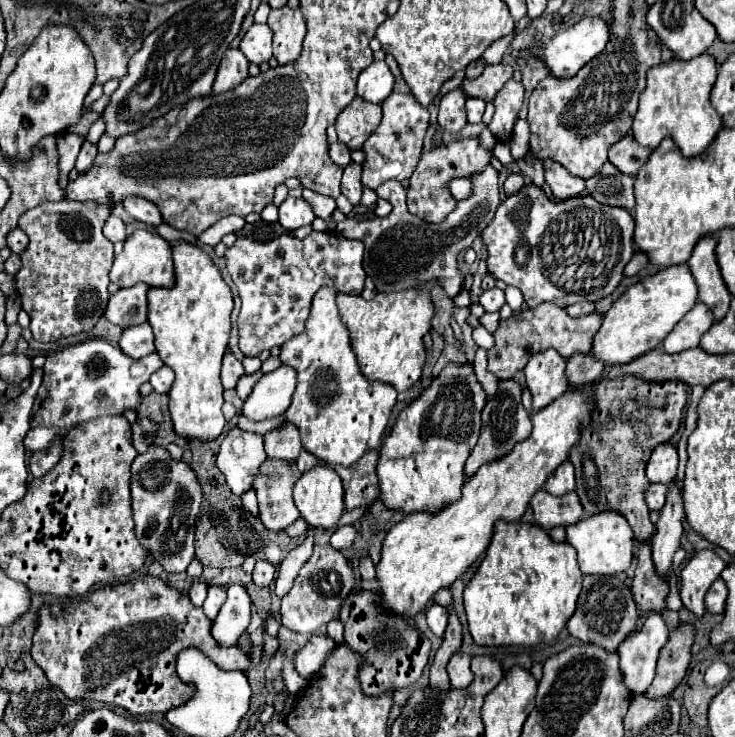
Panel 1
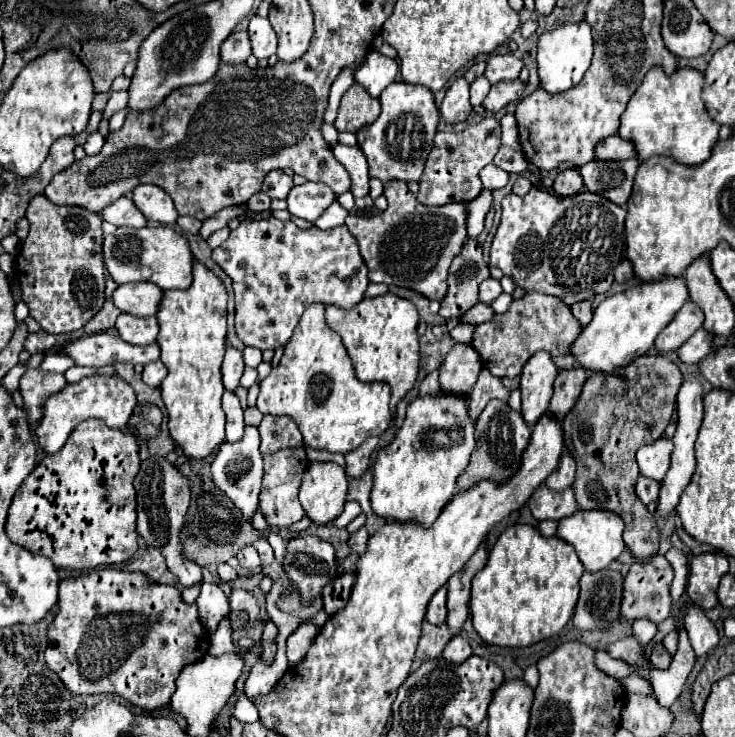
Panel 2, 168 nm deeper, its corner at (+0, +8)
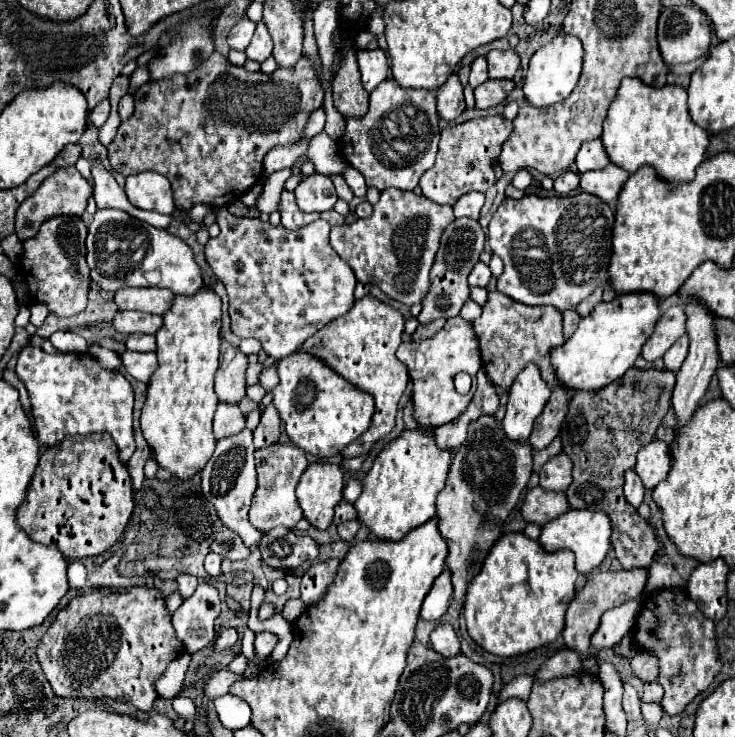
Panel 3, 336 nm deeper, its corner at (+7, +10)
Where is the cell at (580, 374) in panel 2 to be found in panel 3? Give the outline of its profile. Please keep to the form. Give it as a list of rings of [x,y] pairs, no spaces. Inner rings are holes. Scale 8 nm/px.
[[[558,385],[552,391],[550,401],[546,403],[542,415],[536,419],[534,431],[532,431],[530,439],[528,439],[528,443],[530,443],[530,447],[534,451],[546,449],[552,443],[552,439],[560,433],[566,411],[568,411],[568,393],[560,393],[560,385]]]

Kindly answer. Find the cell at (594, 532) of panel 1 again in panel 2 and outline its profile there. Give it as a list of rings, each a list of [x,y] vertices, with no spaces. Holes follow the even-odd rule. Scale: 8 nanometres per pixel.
[[[577,511],[575,515],[561,519],[557,529],[557,537],[575,547],[583,567],[591,573],[609,567],[609,563],[615,561],[625,551],[621,535],[623,535],[623,519],[611,511]]]

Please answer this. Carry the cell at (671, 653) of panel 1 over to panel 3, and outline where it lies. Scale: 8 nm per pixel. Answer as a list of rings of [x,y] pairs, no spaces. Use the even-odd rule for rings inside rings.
[[[644,651],[636,653],[630,659],[630,667],[632,667],[632,675],[636,675],[642,683],[652,683],[658,679],[658,661],[654,655],[648,655]]]

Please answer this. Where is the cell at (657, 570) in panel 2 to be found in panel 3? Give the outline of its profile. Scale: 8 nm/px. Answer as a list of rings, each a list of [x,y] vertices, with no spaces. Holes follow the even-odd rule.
[[[632,569],[632,571],[594,571],[588,581],[584,583],[582,589],[576,591],[574,599],[568,605],[566,611],[566,629],[562,633],[564,643],[568,649],[576,651],[580,655],[582,661],[582,669],[588,673],[598,673],[598,665],[594,661],[594,655],[590,653],[590,637],[592,633],[598,629],[600,625],[600,617],[604,611],[614,609],[630,599],[634,599],[636,595],[640,595],[644,591],[646,585],[646,569]]]

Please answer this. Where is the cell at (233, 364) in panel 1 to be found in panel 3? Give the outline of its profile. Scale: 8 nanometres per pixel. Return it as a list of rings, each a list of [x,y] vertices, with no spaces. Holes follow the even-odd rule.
[[[222,341],[220,367],[216,371],[214,391],[222,403],[238,405],[246,397],[246,367],[248,357],[234,345]]]

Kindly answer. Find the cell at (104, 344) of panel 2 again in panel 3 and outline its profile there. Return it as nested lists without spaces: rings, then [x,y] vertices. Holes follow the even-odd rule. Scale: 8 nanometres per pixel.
[[[130,335],[126,339],[126,349],[130,351],[156,351],[154,335]]]

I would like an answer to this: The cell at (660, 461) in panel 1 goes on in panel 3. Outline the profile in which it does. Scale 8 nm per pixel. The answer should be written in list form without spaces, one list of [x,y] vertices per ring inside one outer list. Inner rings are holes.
[[[650,441],[638,453],[636,473],[640,475],[646,489],[654,489],[660,481],[664,481],[670,473],[670,447],[664,441]]]

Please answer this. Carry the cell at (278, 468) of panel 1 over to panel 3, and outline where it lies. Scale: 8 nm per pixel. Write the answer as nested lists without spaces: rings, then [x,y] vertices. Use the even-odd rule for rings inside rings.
[[[274,443],[270,447],[256,451],[256,471],[258,471],[258,489],[252,499],[250,509],[250,523],[266,533],[268,529],[274,529],[276,525],[284,525],[292,529],[304,515],[296,501],[296,485],[300,481],[300,475],[306,471],[308,461],[306,453],[290,443]]]

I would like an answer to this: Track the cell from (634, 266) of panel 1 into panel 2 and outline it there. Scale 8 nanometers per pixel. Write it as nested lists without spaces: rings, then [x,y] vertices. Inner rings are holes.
[[[623,259],[615,269],[615,281],[627,281],[633,277],[633,263],[629,259]]]

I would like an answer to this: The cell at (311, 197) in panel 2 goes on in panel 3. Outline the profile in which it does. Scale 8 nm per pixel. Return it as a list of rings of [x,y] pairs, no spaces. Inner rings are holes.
[[[314,173],[296,187],[296,203],[304,211],[330,211],[338,201],[330,177]]]

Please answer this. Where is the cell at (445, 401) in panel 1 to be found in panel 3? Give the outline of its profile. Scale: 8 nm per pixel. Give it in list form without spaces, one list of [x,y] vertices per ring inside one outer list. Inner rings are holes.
[[[432,429],[402,433],[382,449],[372,469],[362,479],[362,495],[354,503],[358,521],[378,539],[400,541],[406,533],[436,517],[436,495],[444,489],[450,459],[452,451],[436,447]]]

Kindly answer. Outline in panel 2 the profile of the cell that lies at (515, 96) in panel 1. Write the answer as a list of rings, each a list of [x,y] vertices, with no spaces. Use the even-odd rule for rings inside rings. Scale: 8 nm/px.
[[[513,79],[513,81],[501,81],[495,83],[487,95],[487,99],[483,101],[487,111],[501,111],[503,107],[507,107],[509,103],[517,101],[519,95],[523,93],[525,83],[521,79]]]

